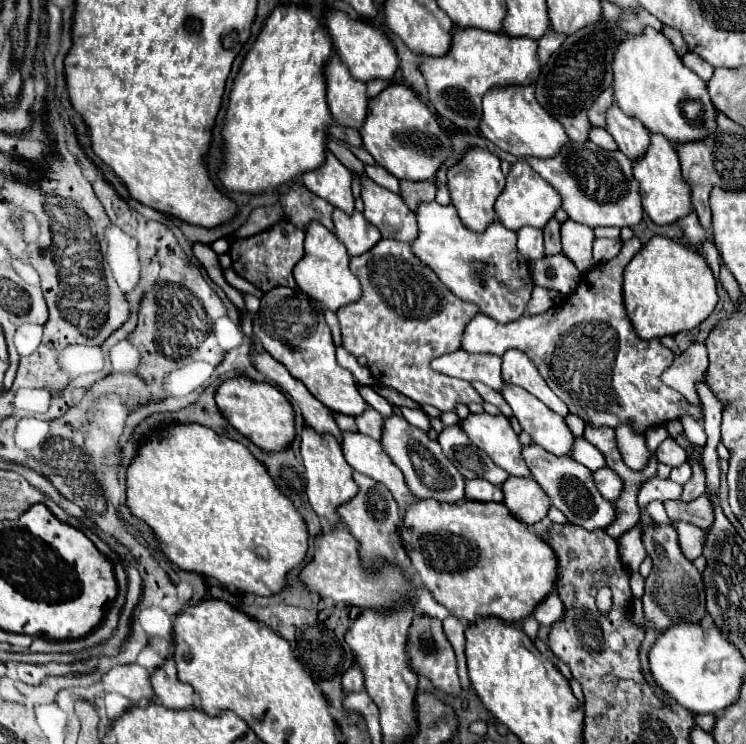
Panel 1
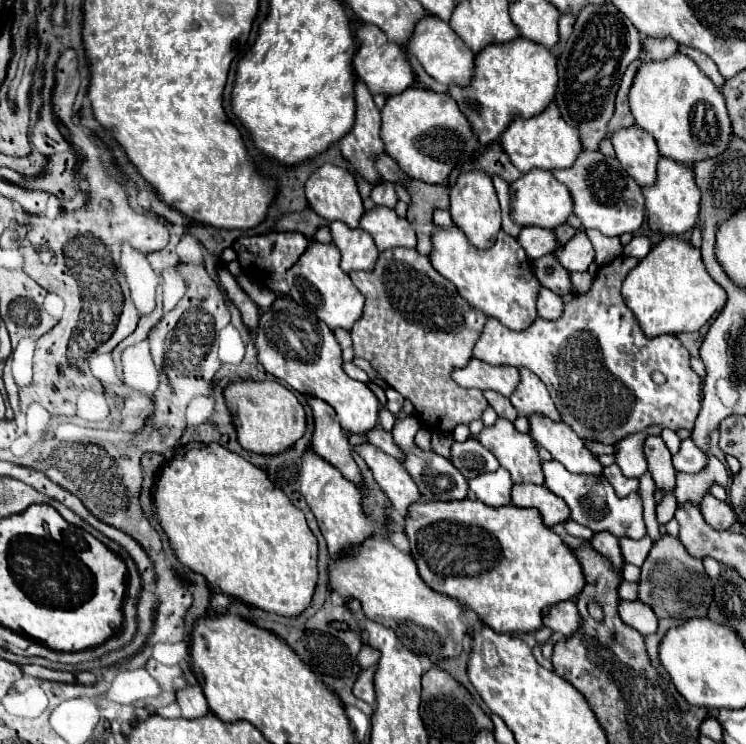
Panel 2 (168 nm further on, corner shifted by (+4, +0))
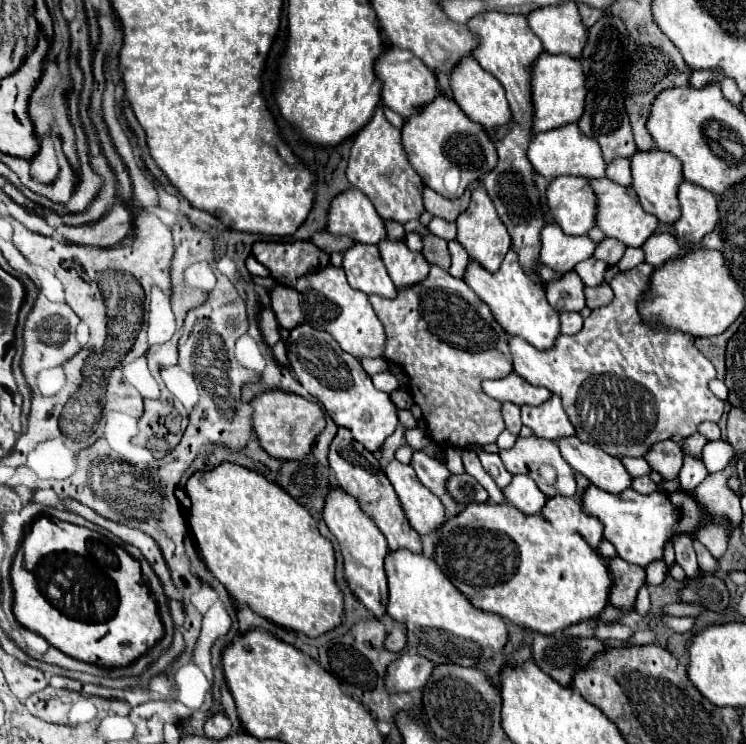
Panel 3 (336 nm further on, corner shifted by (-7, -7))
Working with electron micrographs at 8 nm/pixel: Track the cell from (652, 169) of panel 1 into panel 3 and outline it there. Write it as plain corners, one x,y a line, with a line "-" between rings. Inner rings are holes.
684,182
678,190
678,200
682,216
674,230
684,242
700,242
718,226
718,198
708,190

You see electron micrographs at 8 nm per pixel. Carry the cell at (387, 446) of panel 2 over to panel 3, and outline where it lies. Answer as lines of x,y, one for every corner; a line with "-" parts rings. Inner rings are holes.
414,452
414,458
412,458
410,466
416,470
420,482
442,500
442,504
446,506
450,516
456,516
462,510
462,506
446,490
446,482
450,478
450,472
448,472
448,468
444,464
436,462
426,452

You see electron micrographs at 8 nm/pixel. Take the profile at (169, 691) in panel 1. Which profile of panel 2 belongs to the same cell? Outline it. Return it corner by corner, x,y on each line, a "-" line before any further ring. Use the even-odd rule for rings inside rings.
187,683
185,687
179,687
175,693
177,705
181,707
181,713
185,719
197,719
209,713
207,699
197,683

